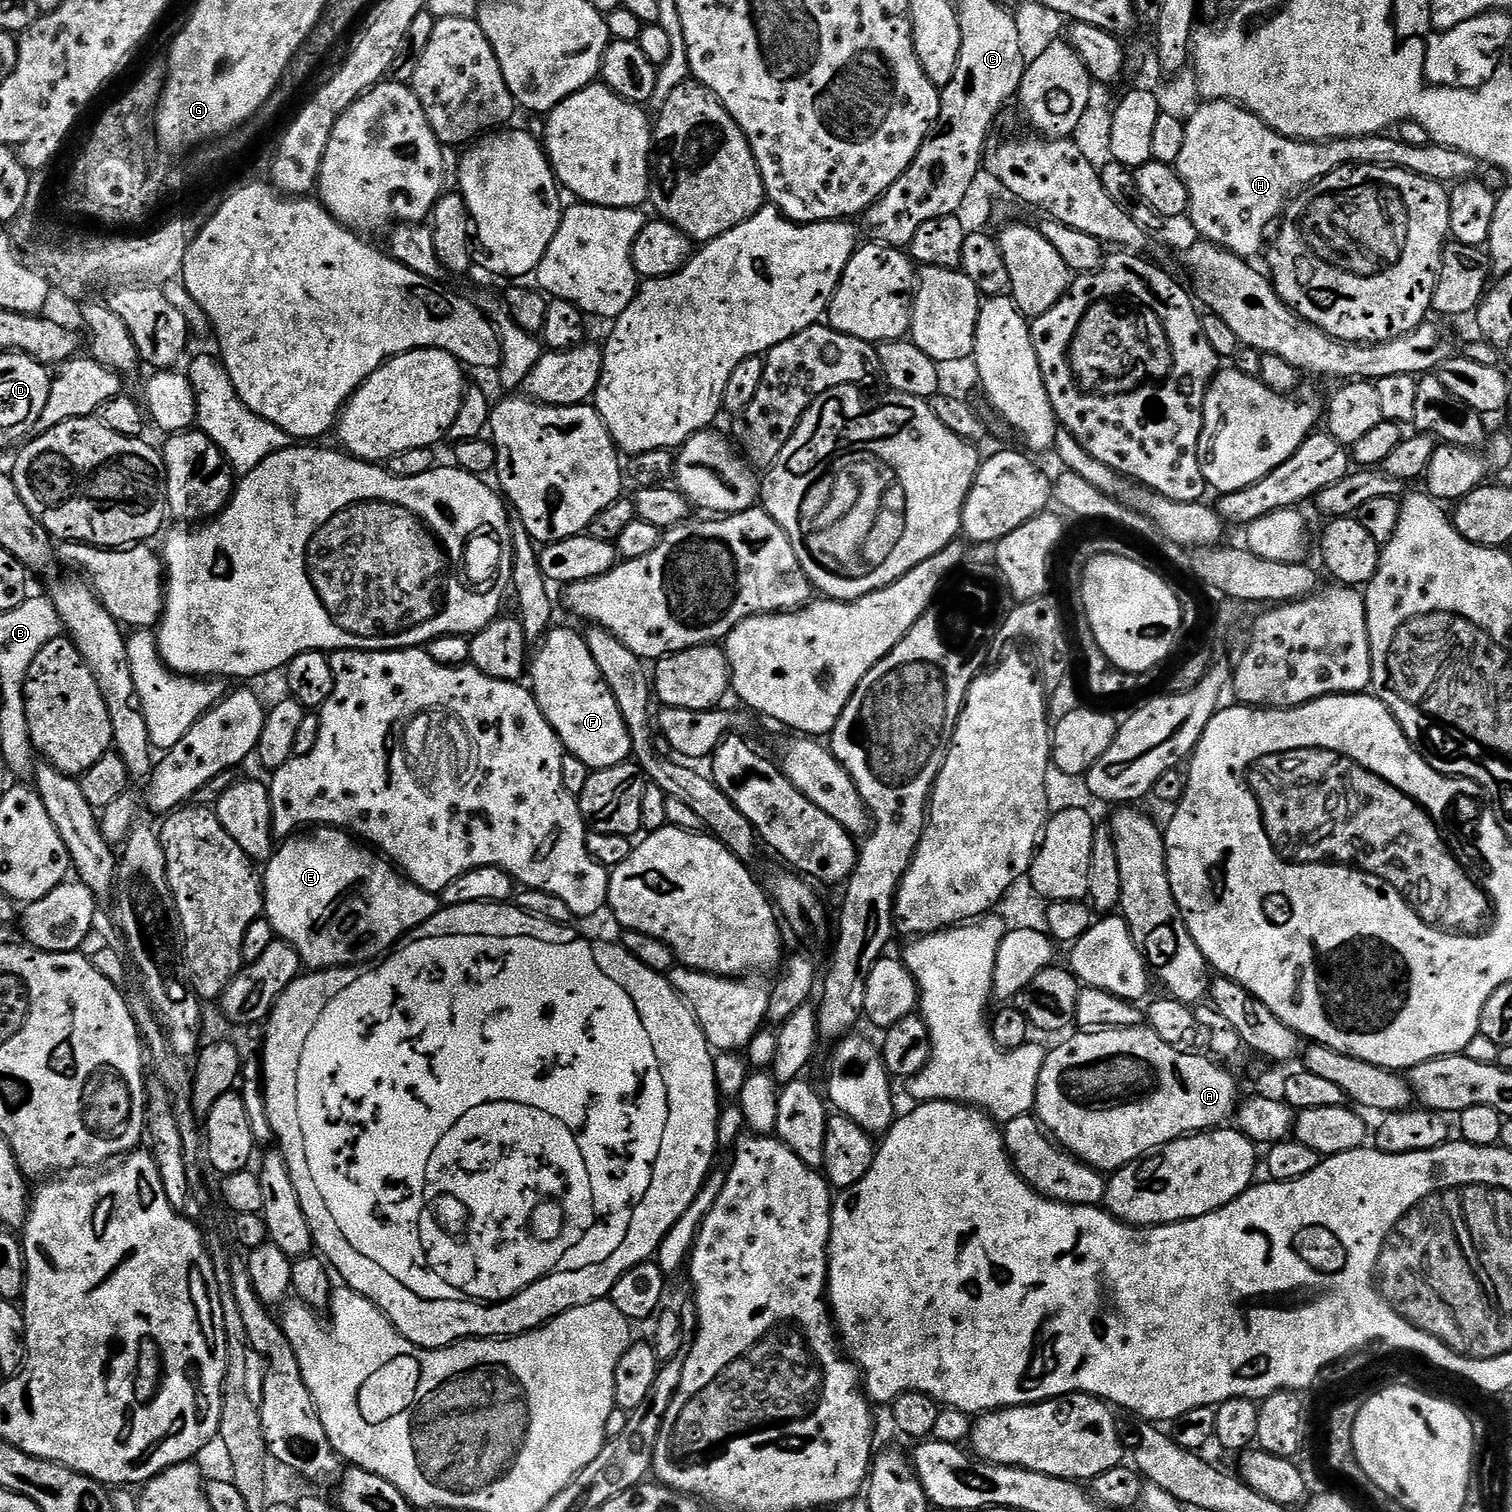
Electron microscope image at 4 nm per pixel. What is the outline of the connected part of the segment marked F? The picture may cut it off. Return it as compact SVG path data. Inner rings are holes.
M556 626L544 635L537 648L540 649L530 656L530 691L546 722L564 743L565 753L578 758L578 762L586 762L590 770L625 763L632 756L630 734L626 722L622 722L622 710L618 710L618 702L614 702L614 694L606 686L606 678L602 678L602 670L598 670L598 662L594 662L583 635L572 628Z

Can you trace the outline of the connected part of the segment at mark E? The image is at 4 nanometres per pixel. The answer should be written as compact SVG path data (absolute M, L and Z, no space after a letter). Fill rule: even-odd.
M316 826L311 830L301 831L291 838L285 839L284 844L273 851L272 857L266 861L262 872L262 887L264 889L263 915L270 922L273 933L279 939L285 940L300 956L301 965L308 970L323 970L326 968L351 968L352 965L365 965L383 957L418 926L422 926L432 915L439 912L442 905L433 893L422 890L413 884L407 876L401 874L383 855L377 854L371 847L365 846L359 839L353 838L347 831L331 826Z

